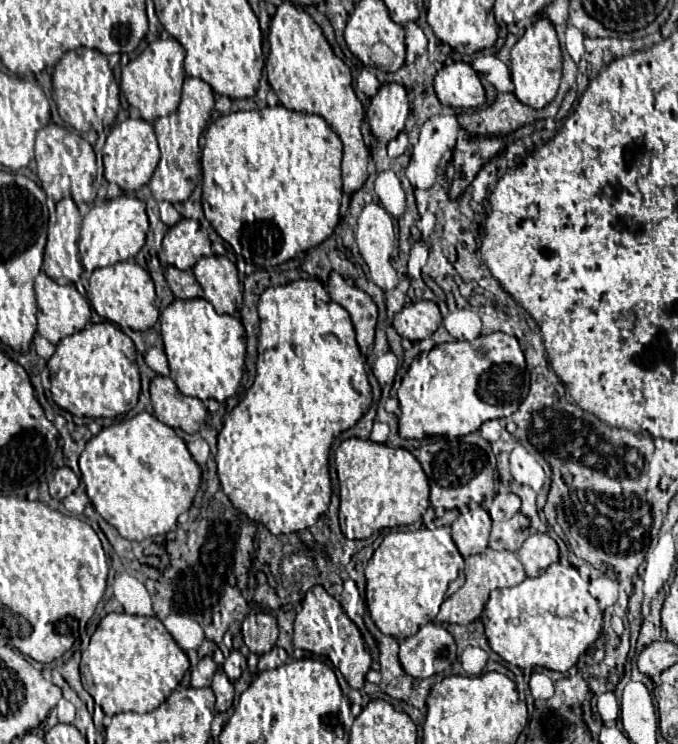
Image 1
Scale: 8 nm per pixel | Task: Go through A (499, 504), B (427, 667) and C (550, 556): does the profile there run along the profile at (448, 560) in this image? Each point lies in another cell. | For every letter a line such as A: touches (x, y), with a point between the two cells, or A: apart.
A: apart
B: touches (417, 630)
C: apart

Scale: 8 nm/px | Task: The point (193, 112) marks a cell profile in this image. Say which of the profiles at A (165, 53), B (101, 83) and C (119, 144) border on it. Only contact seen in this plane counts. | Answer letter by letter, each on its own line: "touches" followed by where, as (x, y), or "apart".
A: touches (177, 106)
B: apart
C: touches (158, 150)

